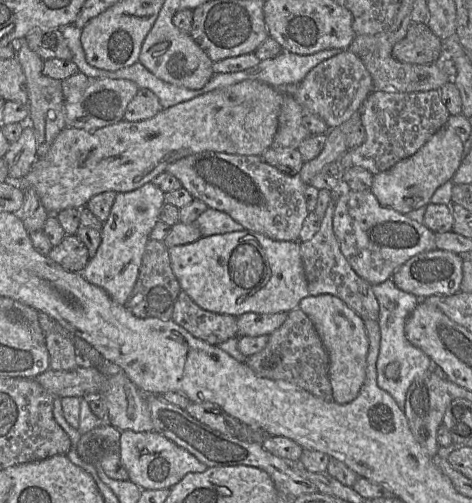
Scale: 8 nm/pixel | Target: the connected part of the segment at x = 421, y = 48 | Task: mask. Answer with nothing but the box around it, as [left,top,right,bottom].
[392,23,442,64]

